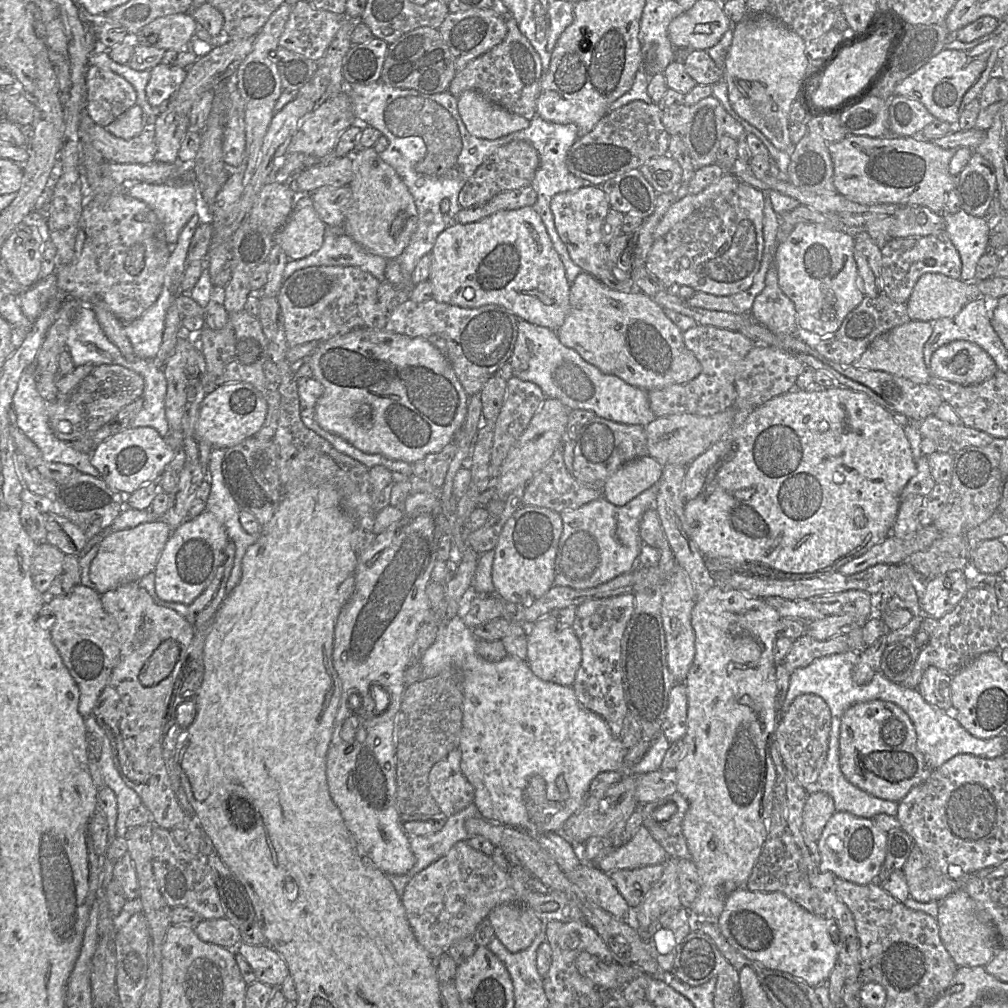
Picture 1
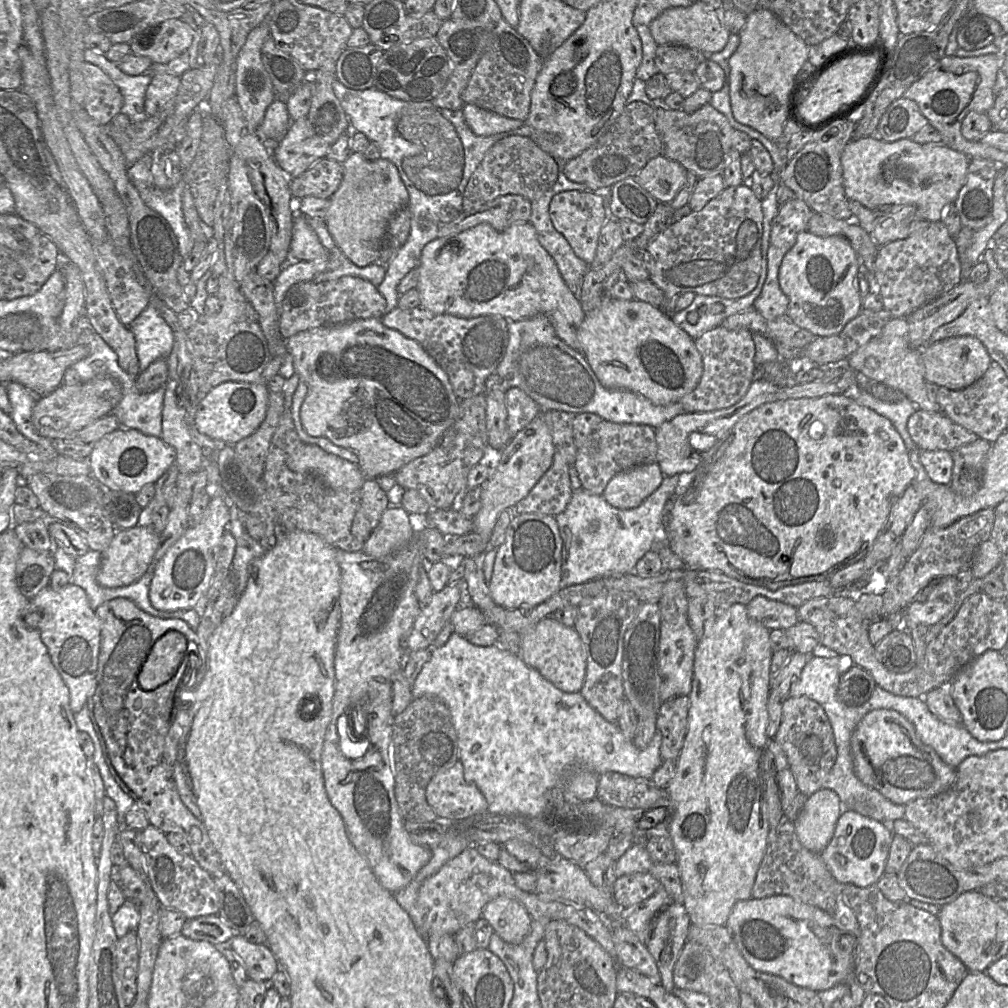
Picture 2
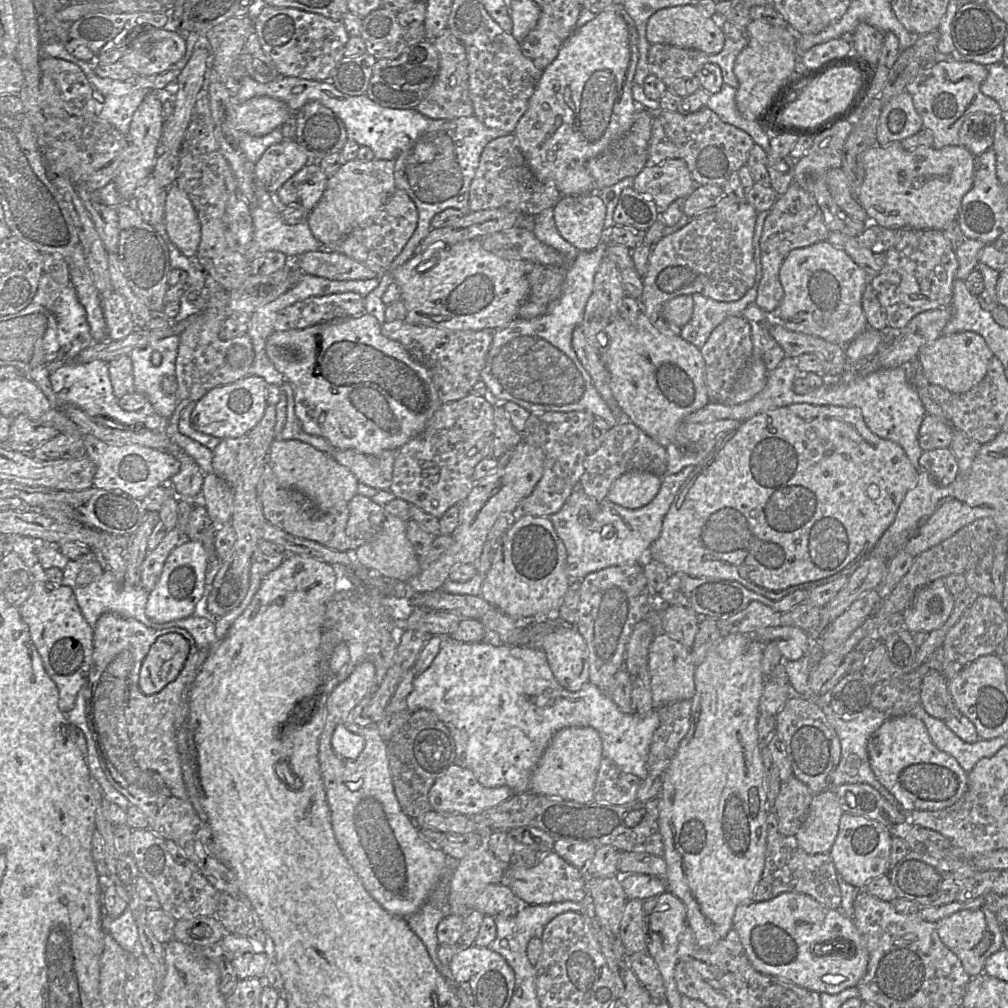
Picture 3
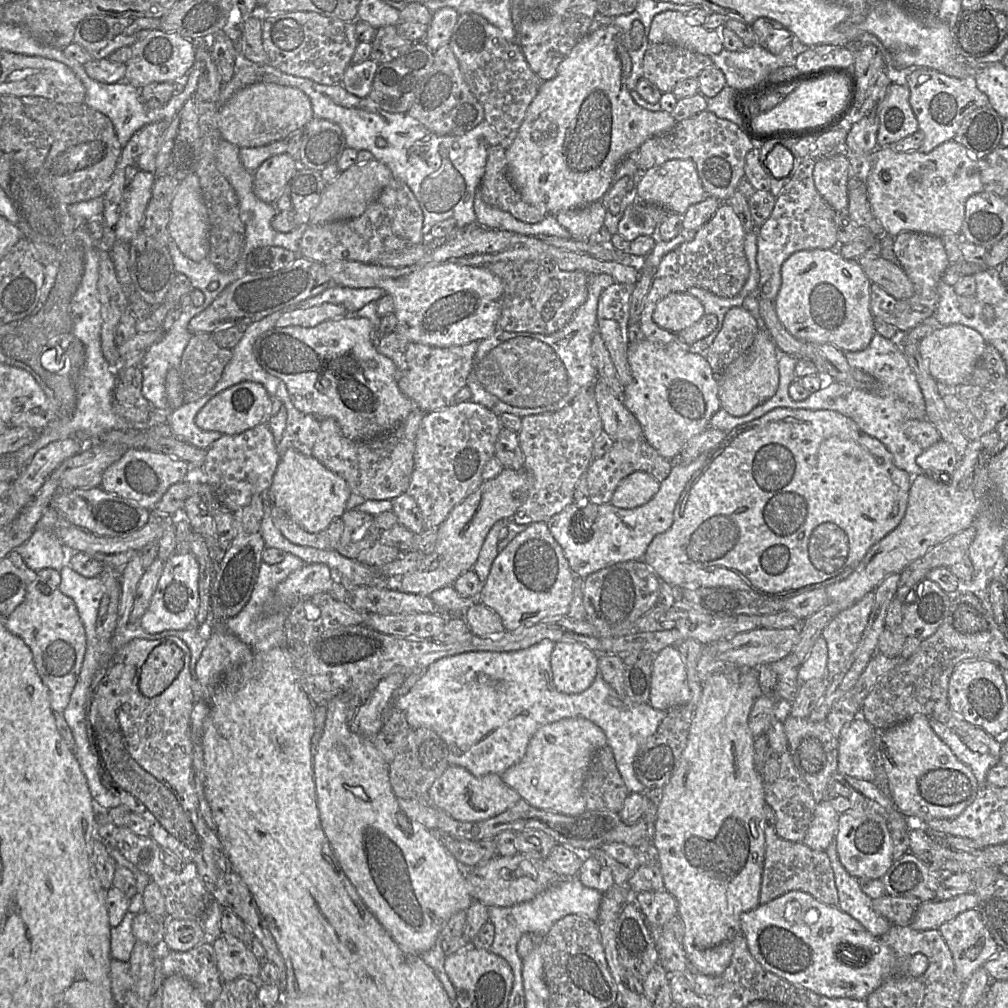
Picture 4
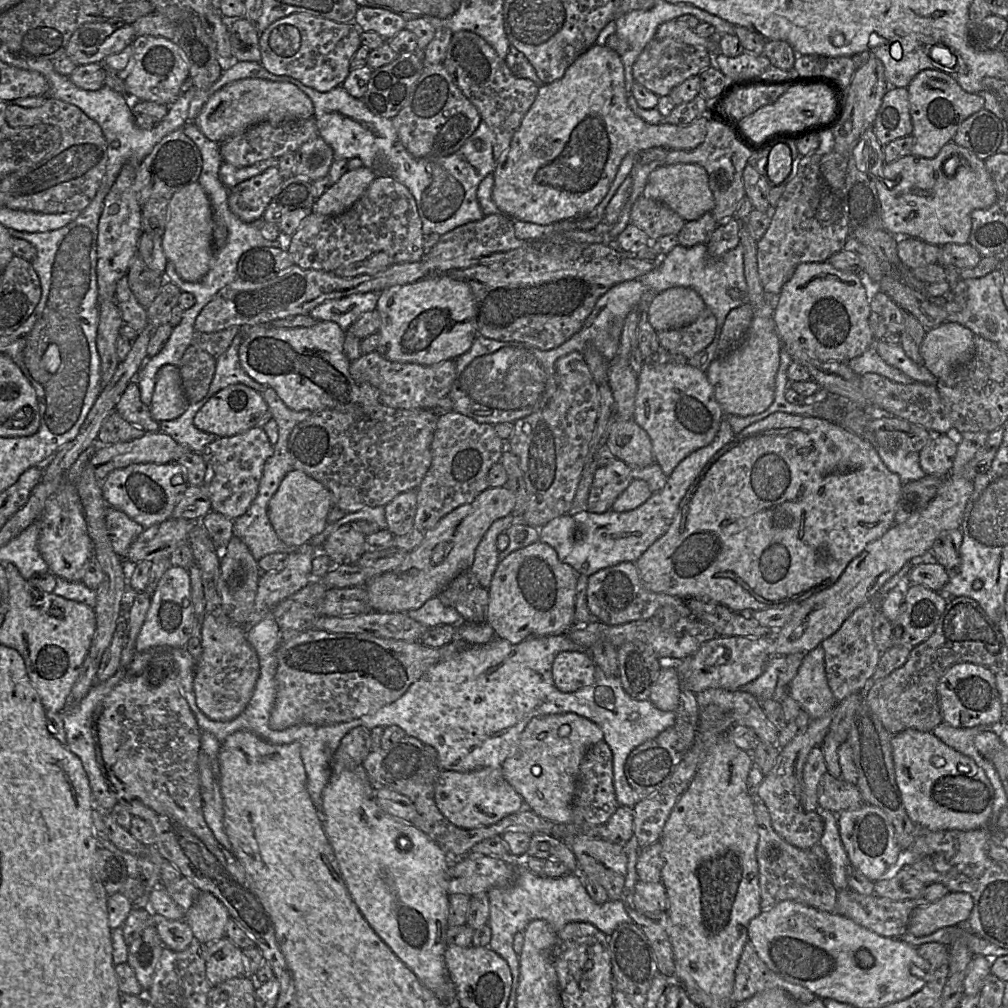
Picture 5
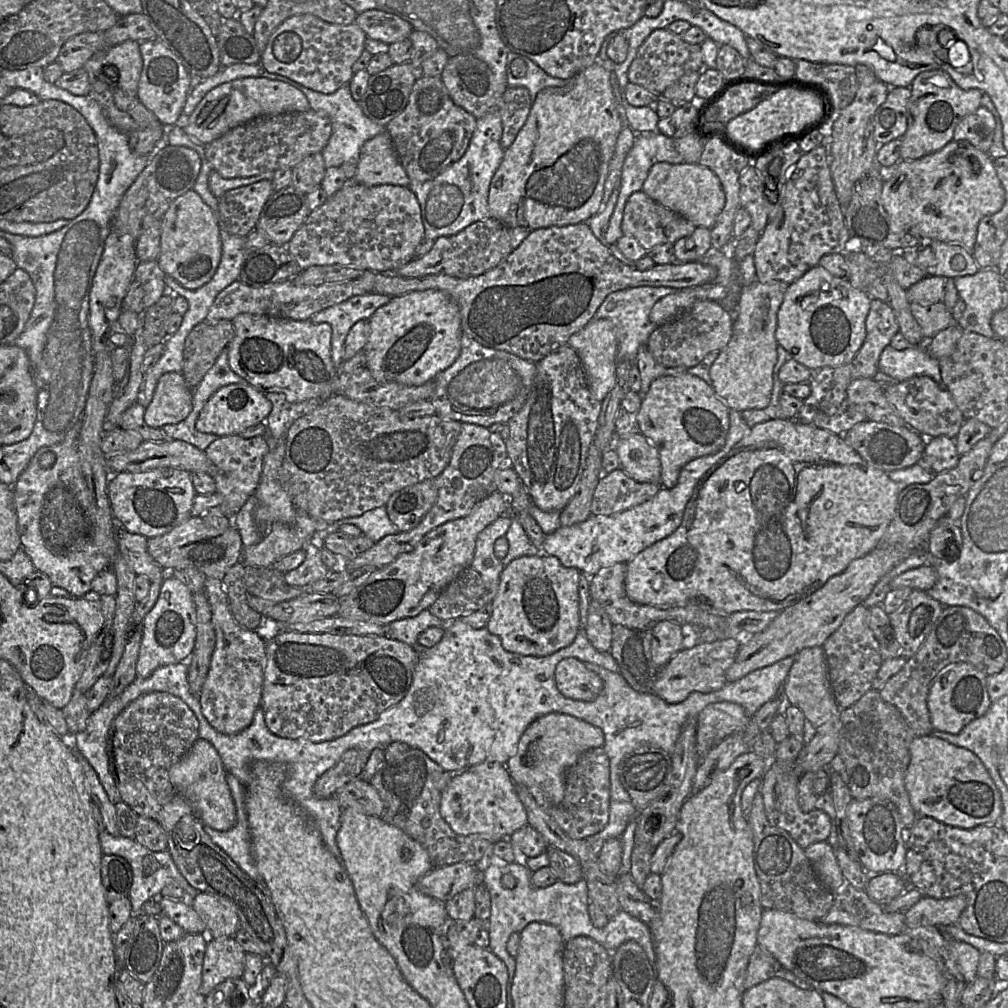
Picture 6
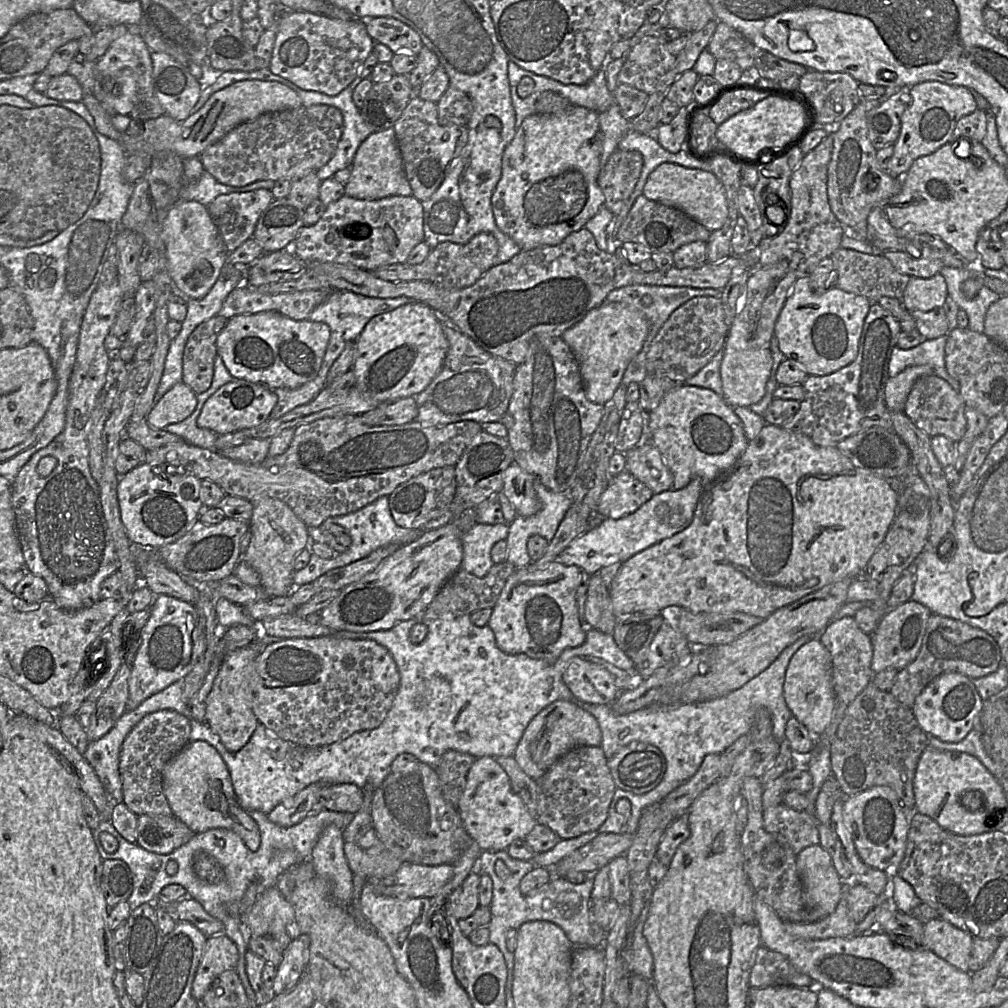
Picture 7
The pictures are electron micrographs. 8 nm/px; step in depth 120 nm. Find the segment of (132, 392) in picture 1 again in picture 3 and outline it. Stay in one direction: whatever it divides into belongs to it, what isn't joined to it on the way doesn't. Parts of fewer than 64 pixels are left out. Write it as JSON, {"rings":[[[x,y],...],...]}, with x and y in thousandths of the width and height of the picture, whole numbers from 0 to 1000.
{"rings":[[[20,411],[12,416],[5,441],[14,447],[32,450],[35,445],[58,431],[61,430],[55,424]]]}

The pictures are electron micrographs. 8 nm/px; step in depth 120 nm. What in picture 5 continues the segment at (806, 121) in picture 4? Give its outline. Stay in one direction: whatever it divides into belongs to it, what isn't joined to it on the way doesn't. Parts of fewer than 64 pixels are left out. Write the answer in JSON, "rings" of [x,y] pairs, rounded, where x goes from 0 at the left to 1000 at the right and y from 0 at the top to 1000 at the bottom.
{"rings":[[[789,84],[764,104],[757,105],[745,114],[732,119],[734,131],[747,141],[756,140],[761,134],[776,129],[792,129],[798,125],[818,121],[826,111],[826,92],[819,84]]]}

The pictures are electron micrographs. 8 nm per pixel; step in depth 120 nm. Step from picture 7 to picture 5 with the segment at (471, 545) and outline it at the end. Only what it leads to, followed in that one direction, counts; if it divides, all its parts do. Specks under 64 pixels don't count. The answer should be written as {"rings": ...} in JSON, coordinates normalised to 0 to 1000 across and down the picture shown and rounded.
{"rings":[[[509,511],[490,517],[471,546],[470,558],[466,566],[472,571],[477,582],[485,584],[489,569],[495,559],[493,533],[509,518]]]}

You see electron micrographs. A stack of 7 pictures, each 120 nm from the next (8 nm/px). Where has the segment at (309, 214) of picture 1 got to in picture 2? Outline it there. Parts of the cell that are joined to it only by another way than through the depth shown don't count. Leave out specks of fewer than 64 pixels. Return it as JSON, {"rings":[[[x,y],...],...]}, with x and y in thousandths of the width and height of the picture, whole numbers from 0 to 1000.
{"rings":[[[296,211],[291,215],[290,236],[288,240],[289,259],[311,259],[323,257],[325,249],[320,245],[314,232],[304,218]]]}

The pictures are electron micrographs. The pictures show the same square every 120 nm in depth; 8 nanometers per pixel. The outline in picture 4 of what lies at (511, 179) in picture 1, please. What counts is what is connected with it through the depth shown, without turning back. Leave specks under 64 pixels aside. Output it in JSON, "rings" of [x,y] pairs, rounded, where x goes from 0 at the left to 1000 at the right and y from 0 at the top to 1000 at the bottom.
{"rings":[[[496,143],[484,147],[481,170],[475,188],[483,202],[505,210],[516,219],[533,221],[544,212],[541,207],[527,203],[518,197],[505,178],[502,149]]]}

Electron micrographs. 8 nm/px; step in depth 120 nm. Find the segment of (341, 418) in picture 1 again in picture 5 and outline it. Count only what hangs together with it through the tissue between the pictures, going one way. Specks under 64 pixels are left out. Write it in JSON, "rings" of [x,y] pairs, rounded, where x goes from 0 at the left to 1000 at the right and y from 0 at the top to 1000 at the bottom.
{"rings":[[[329,318],[314,319],[309,324],[277,325],[269,321],[239,324],[241,338],[237,345],[237,358],[243,369],[254,379],[270,385],[284,403],[292,408],[356,405],[356,403],[376,403],[374,387],[364,380],[353,379],[347,371],[348,359],[341,350],[344,329]]]}

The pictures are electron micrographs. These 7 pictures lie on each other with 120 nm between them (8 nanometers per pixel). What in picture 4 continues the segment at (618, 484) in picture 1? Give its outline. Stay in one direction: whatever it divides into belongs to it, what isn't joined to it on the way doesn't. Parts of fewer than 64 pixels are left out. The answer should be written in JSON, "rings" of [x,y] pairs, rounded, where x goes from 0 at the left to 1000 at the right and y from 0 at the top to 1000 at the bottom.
{"rings":[[[639,467],[620,473],[608,489],[605,500],[612,504],[628,505],[641,500],[654,486],[655,478]]]}

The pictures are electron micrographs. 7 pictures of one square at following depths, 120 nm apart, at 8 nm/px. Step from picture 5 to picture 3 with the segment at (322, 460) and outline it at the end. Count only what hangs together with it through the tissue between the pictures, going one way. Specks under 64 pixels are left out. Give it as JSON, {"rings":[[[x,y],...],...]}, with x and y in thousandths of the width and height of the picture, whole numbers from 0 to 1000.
{"rings":[[[333,445],[328,452],[345,464],[356,479],[375,486],[386,486],[395,446],[384,446],[376,451],[362,451],[350,445]]]}

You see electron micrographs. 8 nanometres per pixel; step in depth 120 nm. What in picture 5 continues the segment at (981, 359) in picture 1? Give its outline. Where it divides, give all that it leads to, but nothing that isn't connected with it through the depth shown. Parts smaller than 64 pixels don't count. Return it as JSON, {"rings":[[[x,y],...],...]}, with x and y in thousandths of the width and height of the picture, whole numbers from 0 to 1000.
{"rings":[[[940,319],[920,327],[913,344],[917,363],[930,375],[942,371],[949,363],[961,358],[966,351],[967,331],[951,320]]]}

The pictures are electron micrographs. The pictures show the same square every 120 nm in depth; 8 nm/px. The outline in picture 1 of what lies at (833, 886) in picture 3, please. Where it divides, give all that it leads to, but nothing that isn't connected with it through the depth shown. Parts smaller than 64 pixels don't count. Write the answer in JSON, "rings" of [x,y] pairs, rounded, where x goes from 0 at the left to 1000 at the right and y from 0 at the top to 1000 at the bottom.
{"rings":[[[781,823],[772,831],[762,831],[739,878],[747,885],[775,885],[802,905],[817,909],[818,897],[804,877],[801,859],[785,825]]]}

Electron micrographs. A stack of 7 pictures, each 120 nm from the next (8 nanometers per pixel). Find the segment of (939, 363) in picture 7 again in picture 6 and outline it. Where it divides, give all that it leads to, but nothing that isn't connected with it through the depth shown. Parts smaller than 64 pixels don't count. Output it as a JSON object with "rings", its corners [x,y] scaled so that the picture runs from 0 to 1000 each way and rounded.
{"rings":[[[880,342],[872,355],[872,367],[888,378],[898,378],[908,373],[925,375],[934,386],[939,387],[934,375],[932,357],[922,352],[917,342],[890,347]]]}

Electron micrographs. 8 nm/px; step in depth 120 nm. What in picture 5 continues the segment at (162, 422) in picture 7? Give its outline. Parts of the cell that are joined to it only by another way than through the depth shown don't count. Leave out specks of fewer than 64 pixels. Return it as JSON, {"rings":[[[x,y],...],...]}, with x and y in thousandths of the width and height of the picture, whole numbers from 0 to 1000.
{"rings":[[[164,362],[156,370],[149,402],[150,413],[156,419],[179,414],[187,405],[181,376],[176,363]]]}

